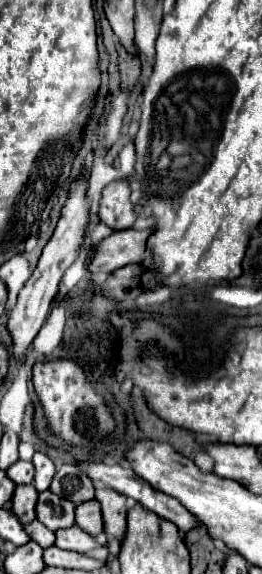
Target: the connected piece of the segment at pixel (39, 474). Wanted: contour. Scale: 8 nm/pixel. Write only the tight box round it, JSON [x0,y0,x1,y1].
[33,453,55,491]

